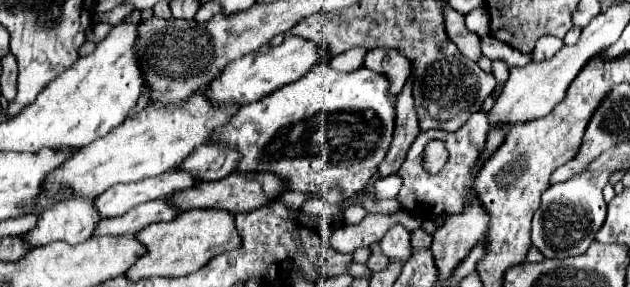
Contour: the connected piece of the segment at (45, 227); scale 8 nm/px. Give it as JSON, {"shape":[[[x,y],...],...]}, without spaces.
{"shape":[[[61,200],[55,206],[49,206],[37,216],[35,228],[25,232],[21,238],[29,248],[45,246],[57,240],[67,244],[81,244],[89,240],[97,222],[97,214],[93,214],[93,202],[73,202]]]}

